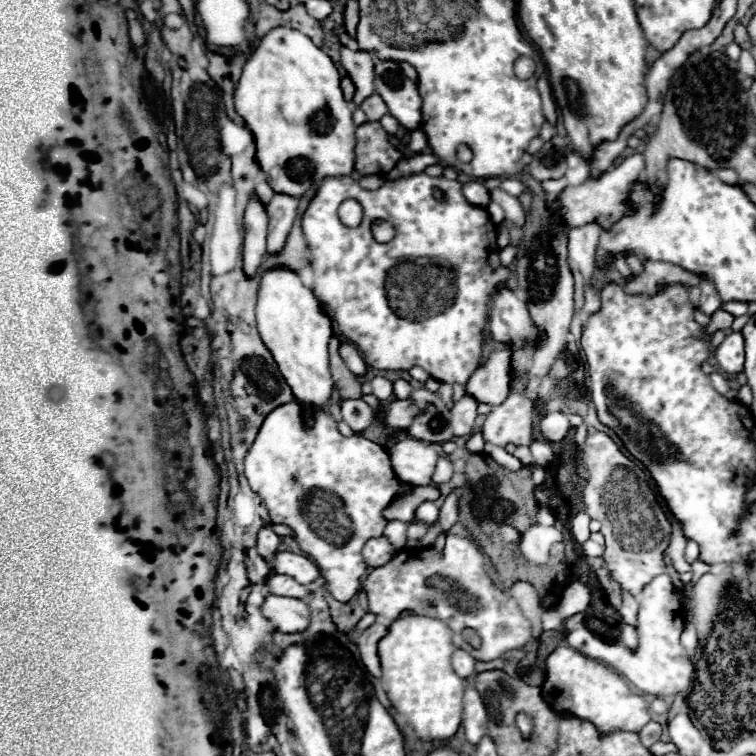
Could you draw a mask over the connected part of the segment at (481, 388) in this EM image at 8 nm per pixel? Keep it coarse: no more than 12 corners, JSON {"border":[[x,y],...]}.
{"border":[[500,345],[466,383],[478,403],[510,393],[510,349]]}

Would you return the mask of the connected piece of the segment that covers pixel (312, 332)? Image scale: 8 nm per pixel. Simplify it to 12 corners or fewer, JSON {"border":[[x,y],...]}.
{"border":[[290,269],[262,275],[258,331],[314,425],[332,395],[322,303]]}

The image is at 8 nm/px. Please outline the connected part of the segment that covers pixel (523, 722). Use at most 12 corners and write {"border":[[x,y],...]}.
{"border":[[518,713],[518,725],[522,737],[532,735],[532,717]]}

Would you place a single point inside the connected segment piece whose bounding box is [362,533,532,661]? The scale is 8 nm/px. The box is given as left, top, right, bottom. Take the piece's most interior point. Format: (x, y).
(454, 585)

